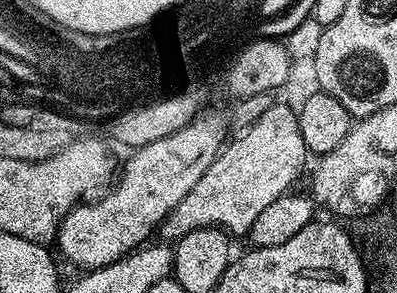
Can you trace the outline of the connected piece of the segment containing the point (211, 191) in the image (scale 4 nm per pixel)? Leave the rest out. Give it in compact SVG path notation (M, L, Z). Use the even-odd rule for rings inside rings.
M282 101L275 102L264 117L232 139L219 151L212 165L208 165L204 177L188 189L188 197L168 213L160 228L163 240L177 241L205 227L221 227L231 236L245 236L252 229L252 221L256 221L256 217L260 217L276 197L293 188L290 186L297 181L308 160L295 108L285 107Z

